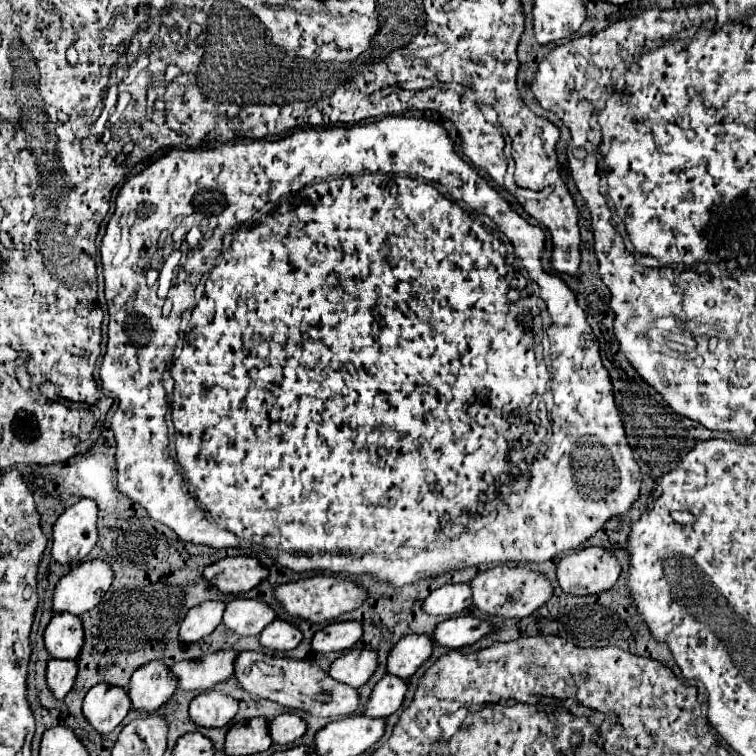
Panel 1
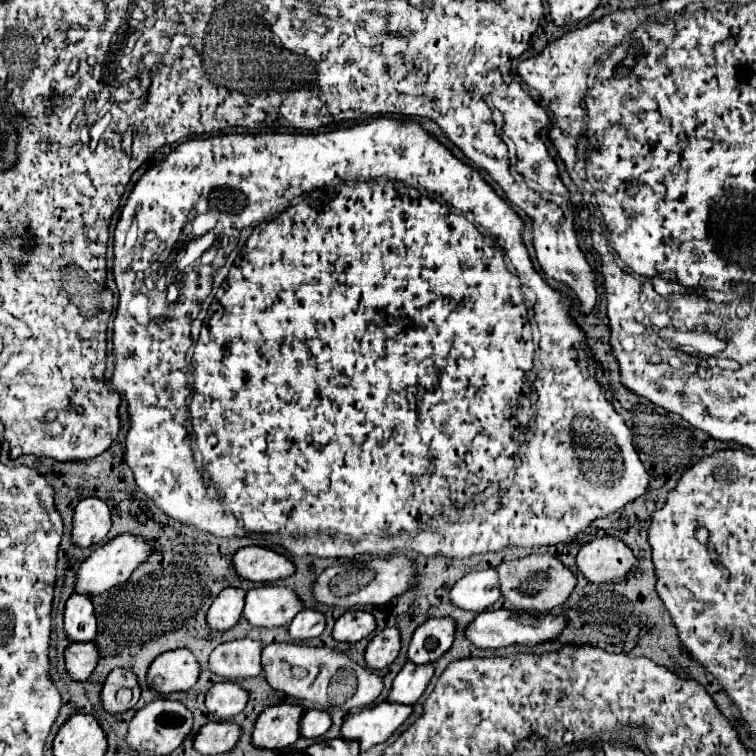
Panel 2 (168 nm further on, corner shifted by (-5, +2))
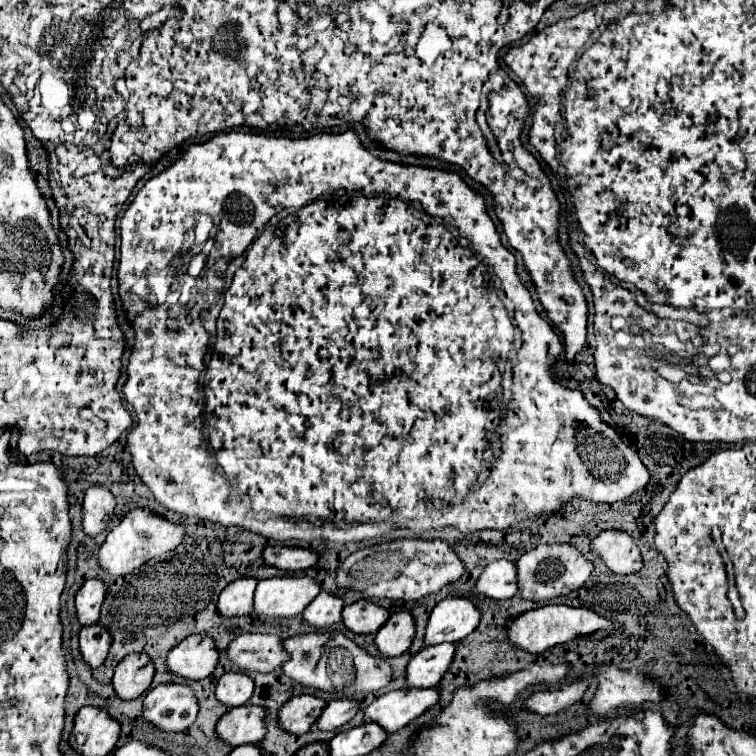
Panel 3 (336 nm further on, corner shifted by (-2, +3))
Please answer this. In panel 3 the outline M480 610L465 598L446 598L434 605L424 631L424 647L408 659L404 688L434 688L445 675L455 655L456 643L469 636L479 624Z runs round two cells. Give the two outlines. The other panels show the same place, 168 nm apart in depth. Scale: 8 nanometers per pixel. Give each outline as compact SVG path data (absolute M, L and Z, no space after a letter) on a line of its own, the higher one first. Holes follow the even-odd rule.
M446 598L434 605L424 631L423 643L436 646L458 643L479 624L480 610L465 598Z
M456 643L423 647L408 659L404 669L404 688L434 688L454 658Z

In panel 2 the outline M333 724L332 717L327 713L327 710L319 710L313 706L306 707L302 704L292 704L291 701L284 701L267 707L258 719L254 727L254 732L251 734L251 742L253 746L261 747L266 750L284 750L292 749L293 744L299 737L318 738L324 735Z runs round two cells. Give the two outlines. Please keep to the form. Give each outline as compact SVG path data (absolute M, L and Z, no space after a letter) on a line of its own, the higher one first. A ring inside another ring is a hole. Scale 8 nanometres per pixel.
M284 701L267 707L258 719L251 734L253 746L266 750L292 749L299 735L299 721L308 707Z
M310 706L306 712L303 712L302 720L299 721L299 735L304 738L318 738L324 735L332 724L332 717L327 710Z

